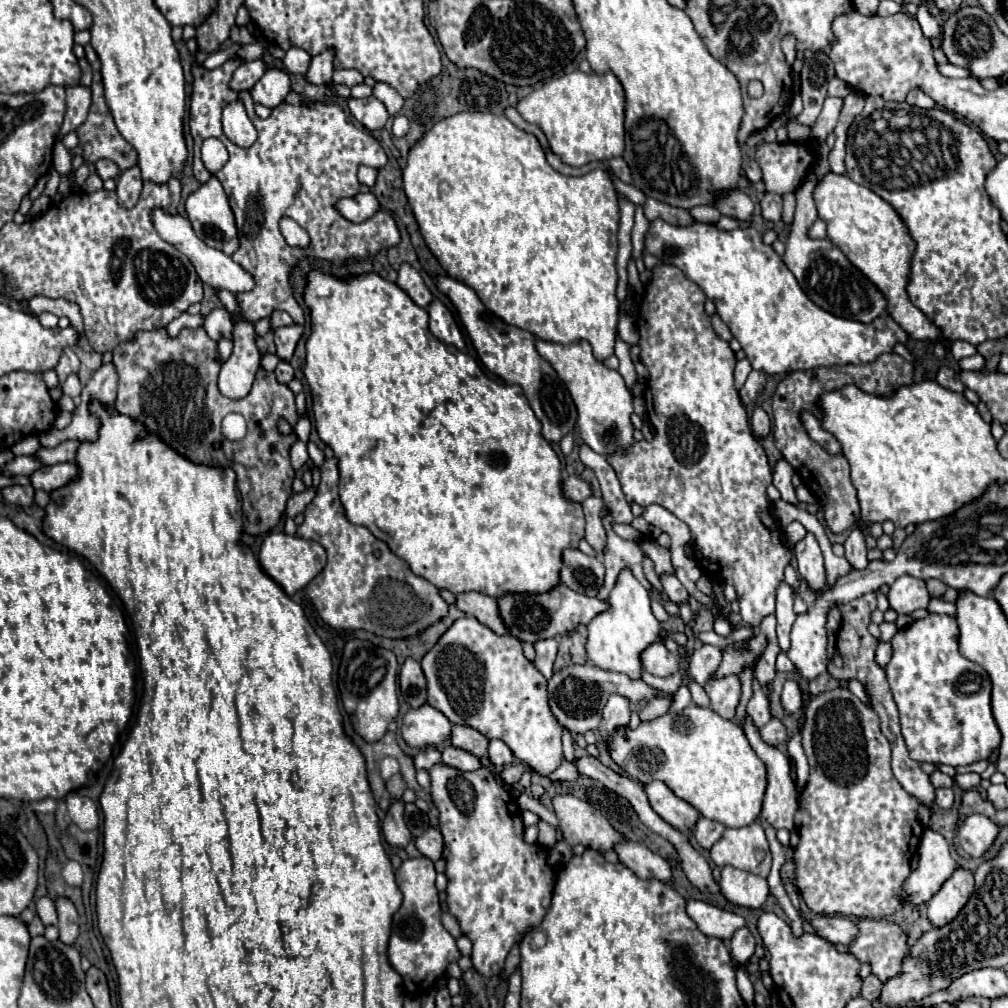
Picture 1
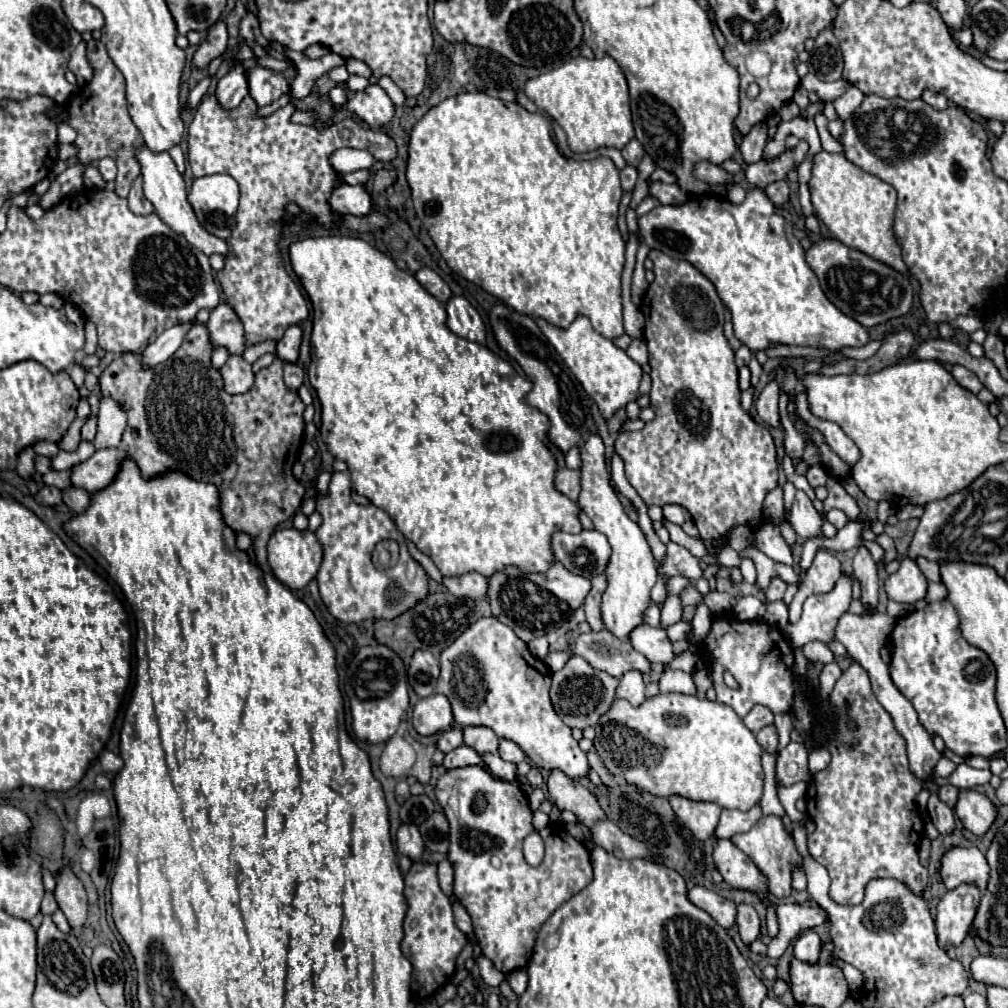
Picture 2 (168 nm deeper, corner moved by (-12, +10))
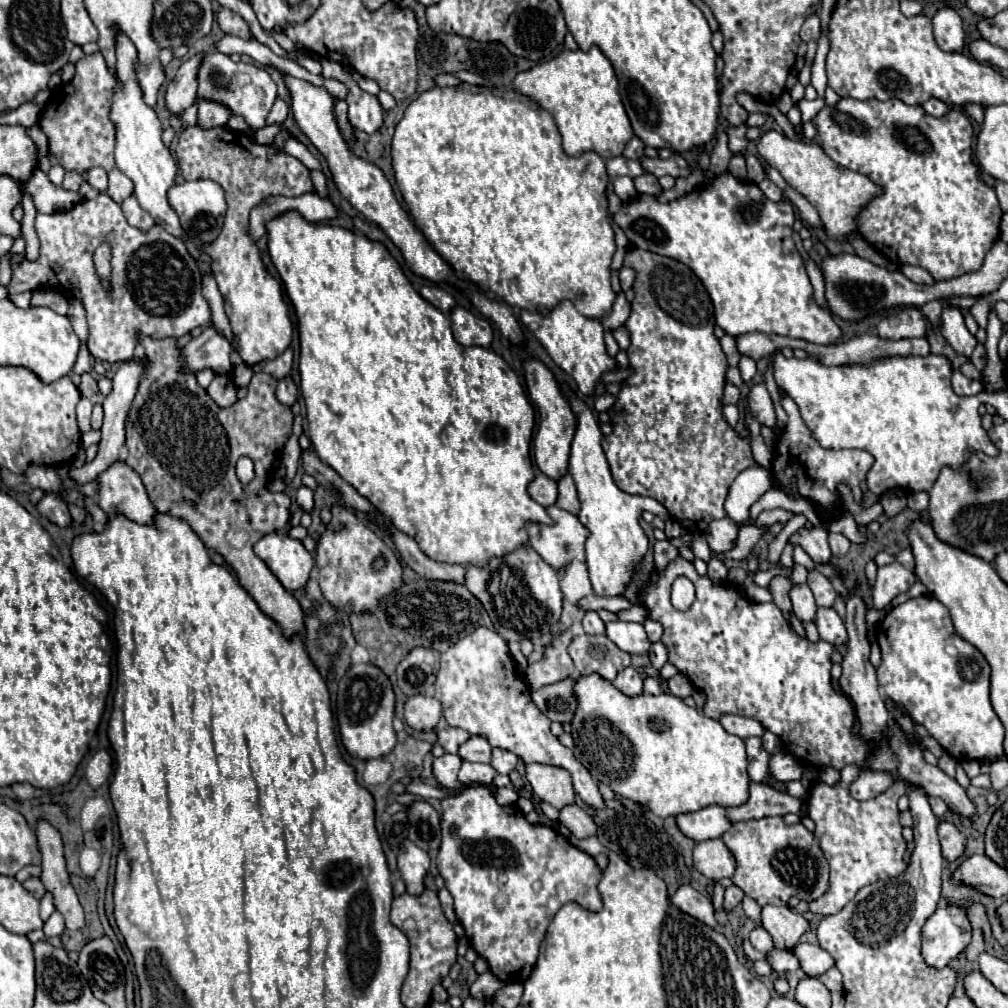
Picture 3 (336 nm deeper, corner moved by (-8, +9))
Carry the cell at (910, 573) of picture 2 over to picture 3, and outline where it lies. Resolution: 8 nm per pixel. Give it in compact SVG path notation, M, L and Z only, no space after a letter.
M898 561L884 565L878 569L878 577L874 583L874 607L882 609L886 605L890 605L890 601L900 595L910 591L910 587L916 583L916 575L912 571L908 571L904 565L900 565Z

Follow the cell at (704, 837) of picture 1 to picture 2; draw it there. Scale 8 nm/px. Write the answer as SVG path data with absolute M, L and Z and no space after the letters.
M756 804L754 808L740 812L740 810L722 810L718 828L716 828L716 838L732 838L732 834L748 832L760 818L762 818L762 808Z

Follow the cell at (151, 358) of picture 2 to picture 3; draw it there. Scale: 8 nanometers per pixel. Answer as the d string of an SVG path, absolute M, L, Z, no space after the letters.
M138 355L126 363L122 363L122 367L116 371L114 375L114 387L112 387L112 393L106 397L104 401L104 425L102 425L102 441L100 441L100 451L96 455L96 459L84 467L70 467L70 477L76 481L76 483L88 483L88 481L94 481L98 473L102 473L110 463L114 463L118 459L118 451L120 447L124 445L124 421L126 421L126 413L130 409L130 403L136 395L136 387L140 383L144 375L144 355Z

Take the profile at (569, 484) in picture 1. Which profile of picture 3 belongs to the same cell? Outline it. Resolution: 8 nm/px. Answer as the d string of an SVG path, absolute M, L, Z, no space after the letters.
M536 473L536 479L530 483L528 491L530 491L532 499L536 499L540 505L550 507L558 499L558 481L548 479L548 475L544 475L544 473Z

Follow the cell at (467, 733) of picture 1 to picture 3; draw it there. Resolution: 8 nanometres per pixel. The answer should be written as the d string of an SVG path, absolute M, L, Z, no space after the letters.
M472 735L466 743L460 745L458 755L460 755L464 761L472 761L472 763L490 763L492 745L490 745L488 739L484 739L482 735Z

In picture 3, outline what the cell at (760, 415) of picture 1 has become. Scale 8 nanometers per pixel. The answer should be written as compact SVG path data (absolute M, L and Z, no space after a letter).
M758 383L750 389L750 411L752 411L752 417L760 423L760 425L766 425L770 427L772 431L780 433L778 431L778 425L776 425L776 413L774 413L774 405L772 405L772 397L766 389L764 383Z

